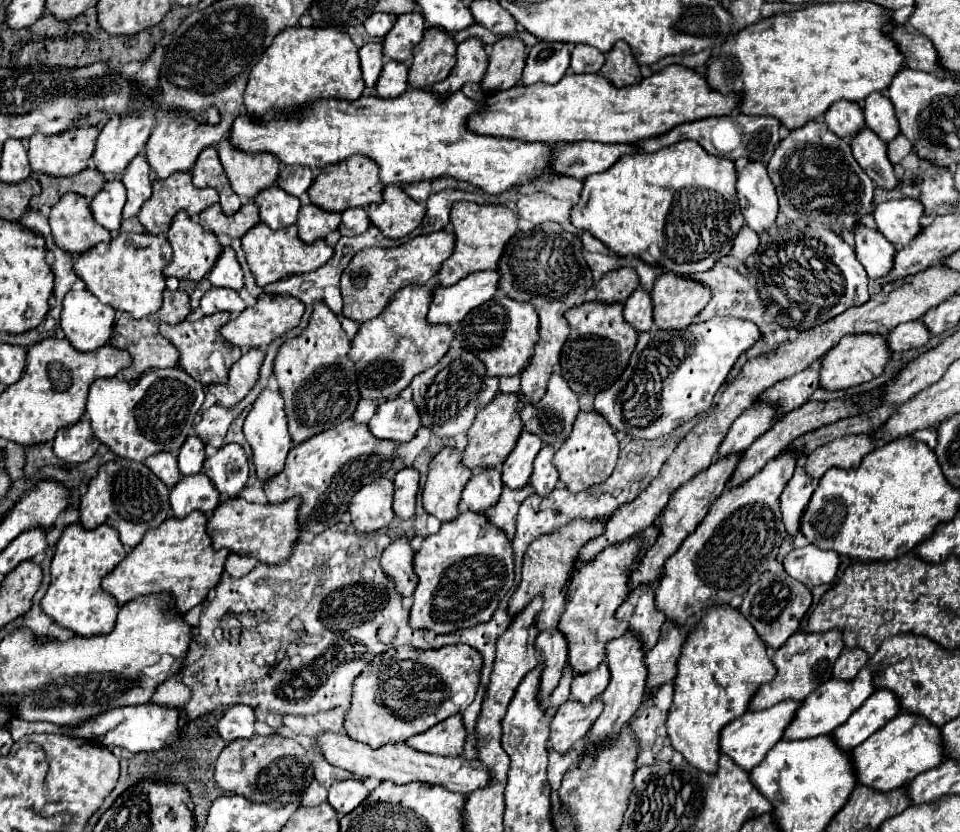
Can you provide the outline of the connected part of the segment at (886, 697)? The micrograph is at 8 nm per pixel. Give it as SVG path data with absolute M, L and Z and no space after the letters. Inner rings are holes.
M876 690L840 728L832 732L832 736L844 750L852 750L898 714L894 692Z

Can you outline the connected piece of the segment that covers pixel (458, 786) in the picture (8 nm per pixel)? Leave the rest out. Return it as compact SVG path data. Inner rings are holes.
M324 732L316 738L316 746L320 748L322 756L332 764L342 770L348 770L360 778L374 776L378 780L390 780L394 784L406 784L406 782L426 782L426 784L438 784L444 786L450 792L462 792L470 794L478 788L486 788L490 784L490 772L482 768L482 762L476 760L466 760L464 756L434 756L434 754L424 754L408 744L386 744L378 750L372 750L368 744L356 742L346 734L334 734L334 732Z

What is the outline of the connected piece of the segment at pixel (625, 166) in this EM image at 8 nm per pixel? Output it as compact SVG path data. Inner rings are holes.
M680 140L654 154L624 156L606 172L588 176L570 220L618 256L636 256L680 276L710 270L730 252L738 230L744 226L736 200L734 162L710 156L694 140ZM664 242L668 254L662 250ZM650 246L656 246L660 254L650 254Z

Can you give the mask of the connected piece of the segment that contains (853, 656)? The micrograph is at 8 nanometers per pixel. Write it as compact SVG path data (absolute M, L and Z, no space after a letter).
M844 648L834 664L834 670L832 670L834 678L852 680L860 672L860 668L868 662L868 658L870 656L862 648Z

